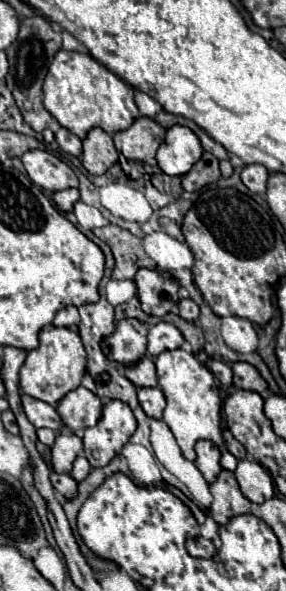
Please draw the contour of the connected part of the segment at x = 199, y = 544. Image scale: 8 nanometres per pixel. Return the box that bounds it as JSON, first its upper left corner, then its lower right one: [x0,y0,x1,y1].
[187,536,217,558]

